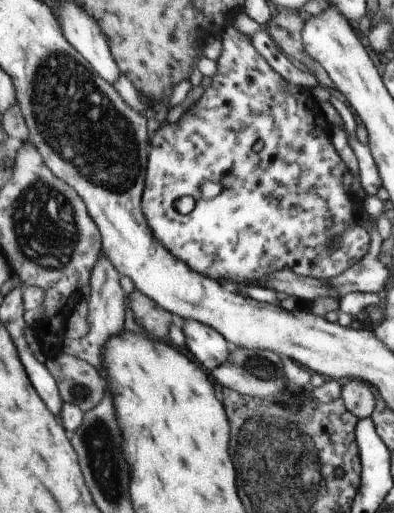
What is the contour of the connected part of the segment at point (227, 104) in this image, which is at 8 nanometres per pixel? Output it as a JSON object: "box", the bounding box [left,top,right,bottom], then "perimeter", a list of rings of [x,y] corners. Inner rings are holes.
{"box":[143,26,369,285],"perimeter":[[[229,26],[227,30],[225,30],[225,34],[221,35],[221,52],[219,52],[219,56],[217,56],[217,64],[216,71],[213,73],[213,76],[210,76],[211,83],[206,89],[203,91],[201,96],[179,117],[176,122],[173,123],[161,123],[159,127],[153,132],[152,139],[150,140],[150,145],[153,146],[153,150],[150,150],[149,153],[149,162],[148,168],[146,170],[145,177],[145,190],[143,194],[143,211],[145,218],[147,219],[148,226],[151,228],[153,236],[175,256],[175,258],[179,259],[181,262],[184,262],[191,268],[191,270],[195,271],[197,274],[203,275],[207,278],[214,279],[218,281],[219,278],[223,278],[226,281],[236,282],[239,284],[247,284],[252,285],[253,282],[257,282],[257,276],[263,276],[263,274],[267,274],[267,272],[275,272],[279,269],[289,269],[293,271],[297,275],[301,275],[303,277],[311,277],[314,279],[332,279],[336,277],[338,274],[347,270],[351,265],[355,265],[357,260],[363,260],[365,256],[367,256],[367,244],[369,244],[369,236],[367,236],[367,232],[365,230],[361,230],[361,228],[357,228],[357,226],[353,226],[351,224],[351,206],[349,206],[349,202],[347,202],[347,198],[345,198],[345,194],[343,194],[343,188],[341,188],[341,180],[349,180],[351,176],[349,176],[349,172],[345,170],[345,164],[339,160],[339,156],[337,156],[337,152],[333,150],[333,146],[331,146],[331,140],[329,140],[329,136],[325,134],[325,122],[323,122],[323,113],[322,110],[319,110],[319,103],[311,94],[309,89],[304,87],[299,87],[297,85],[290,85],[284,78],[281,78],[279,74],[277,74],[272,68],[269,68],[269,64],[255,52],[255,48],[251,46],[251,42],[249,42],[249,38],[245,36],[245,34],[241,34],[239,30],[235,30],[233,26]],[[180,196],[191,196],[194,200],[193,209],[187,213],[186,215],[181,215],[177,212],[173,207],[173,202],[177,200]],[[333,237],[340,238],[340,244],[335,248],[330,248],[330,242]]]}

